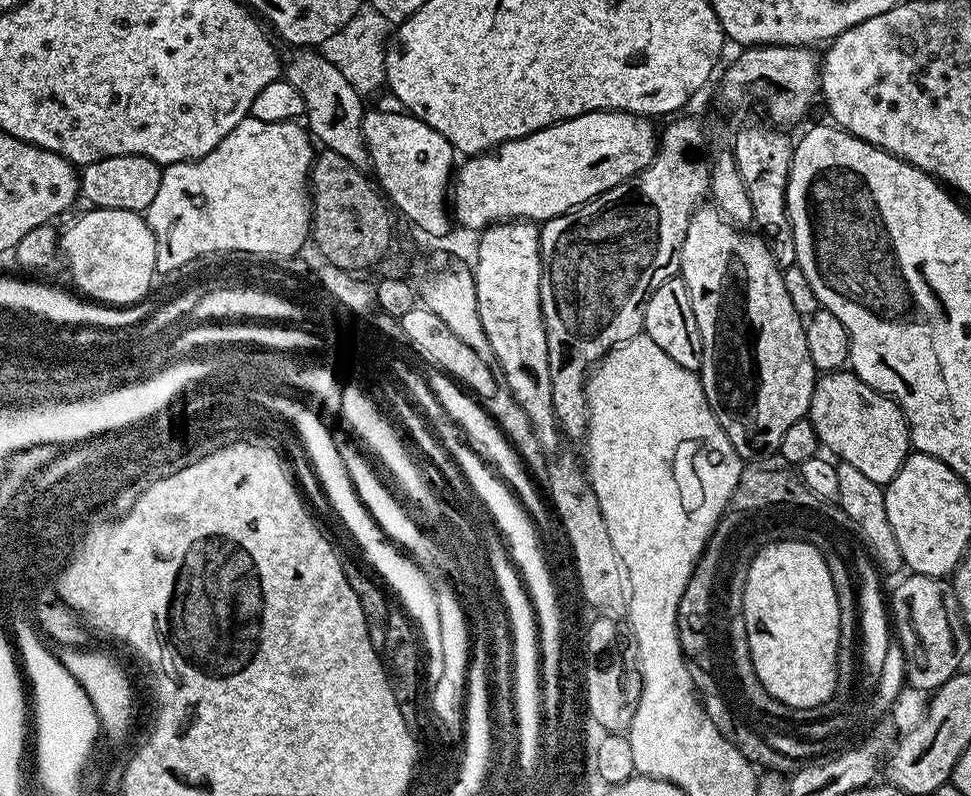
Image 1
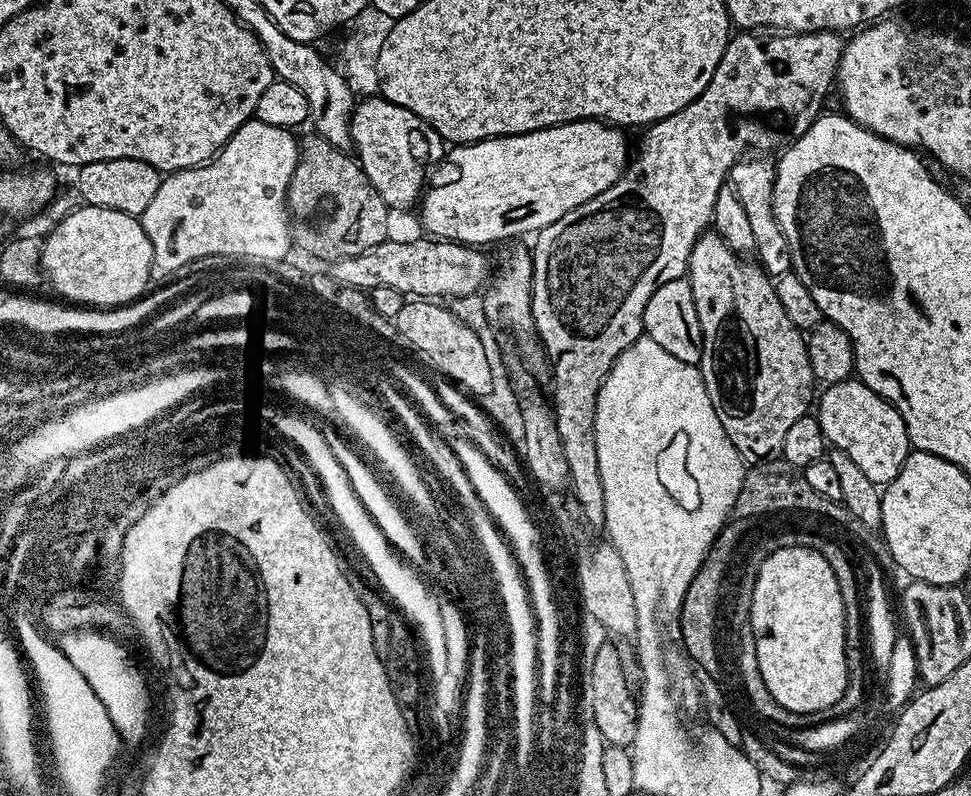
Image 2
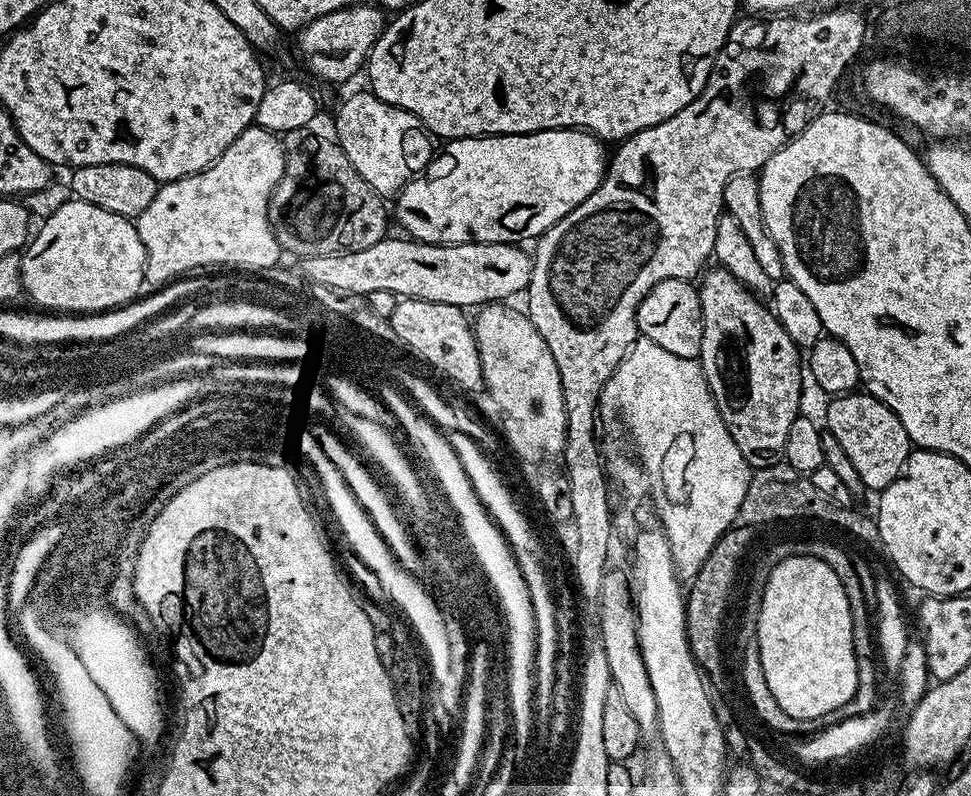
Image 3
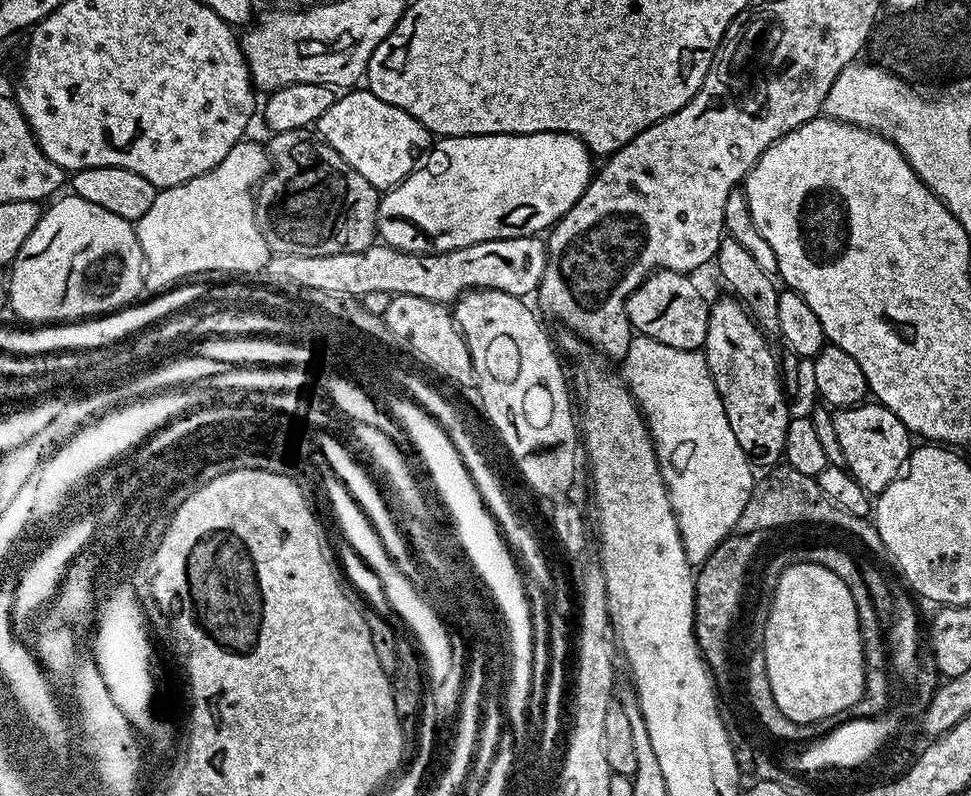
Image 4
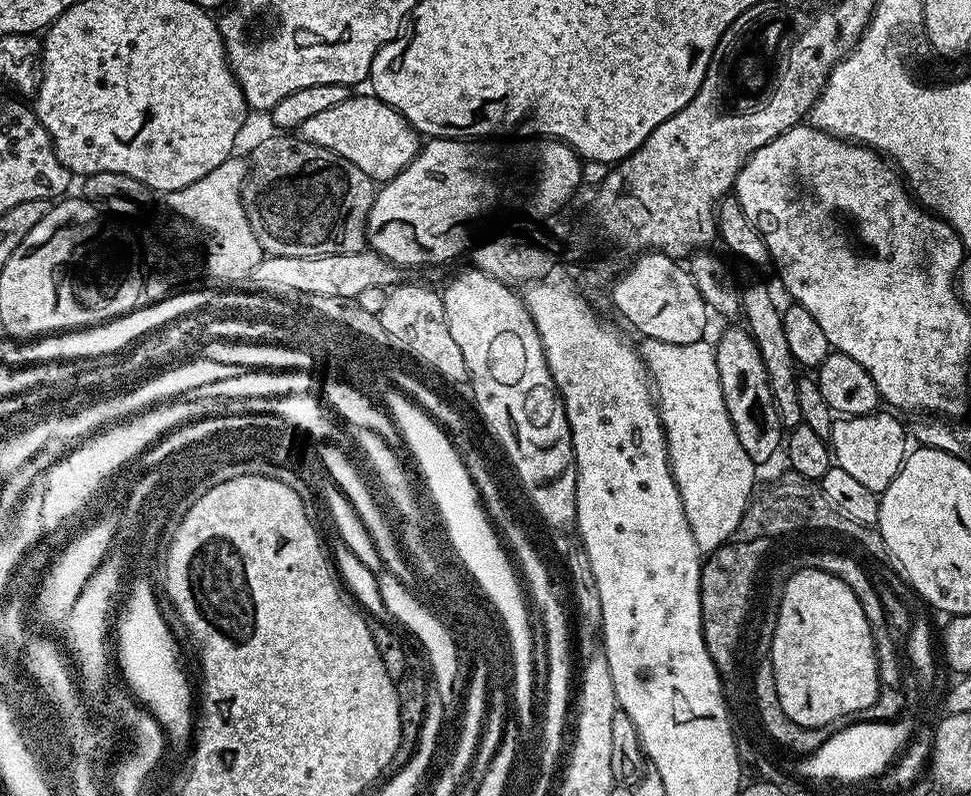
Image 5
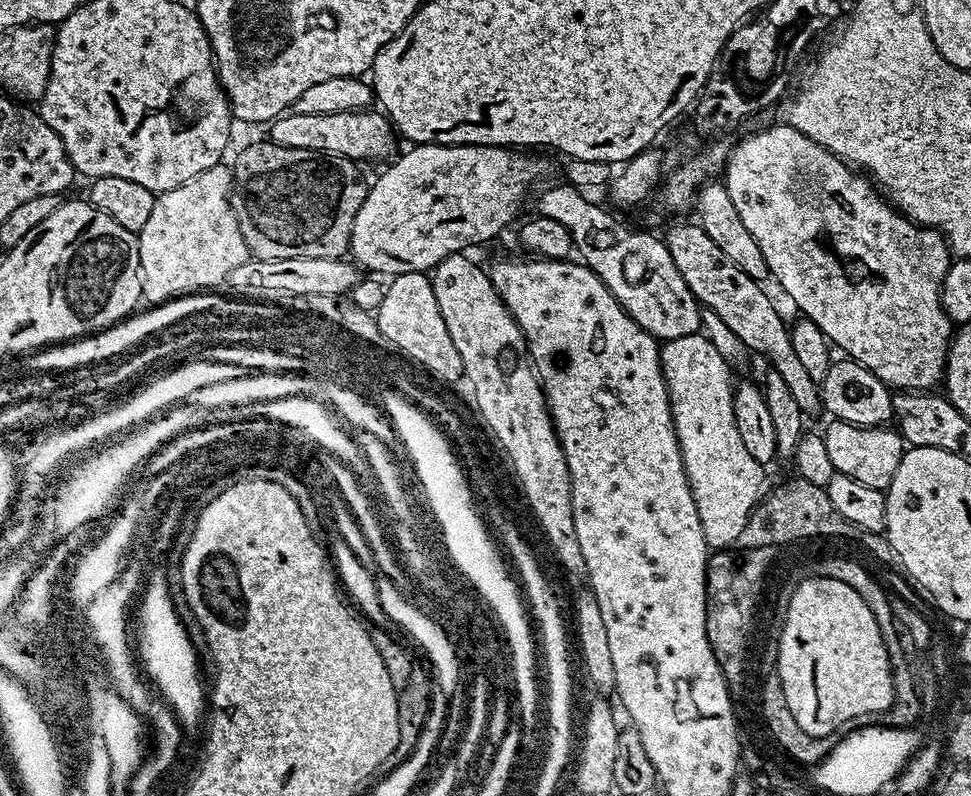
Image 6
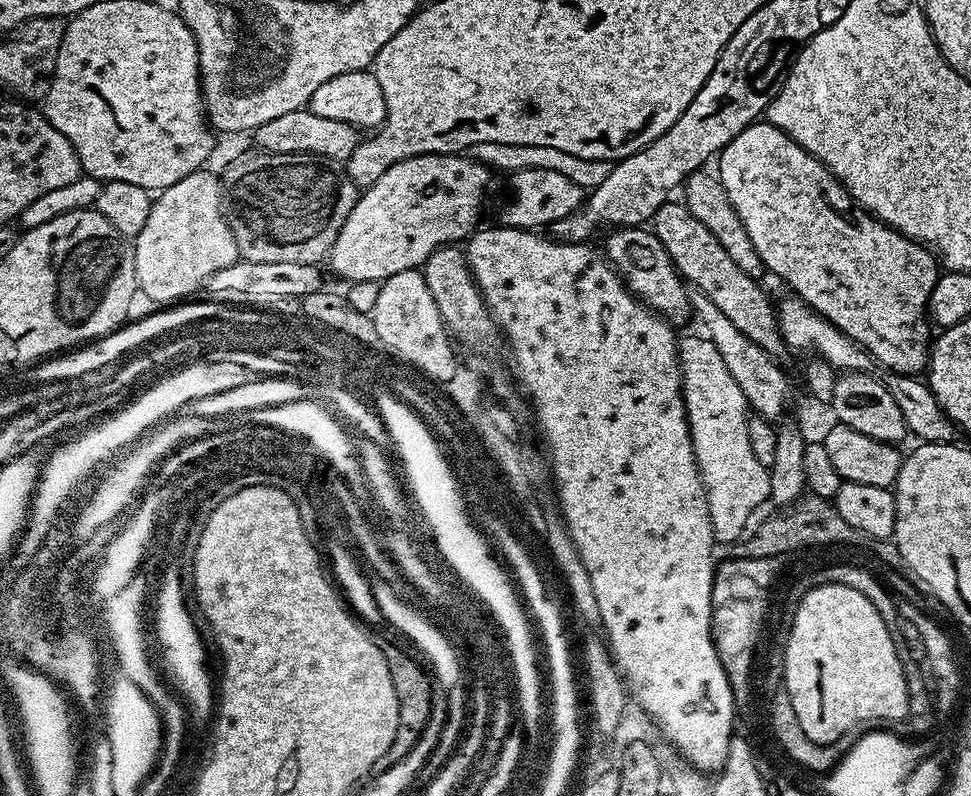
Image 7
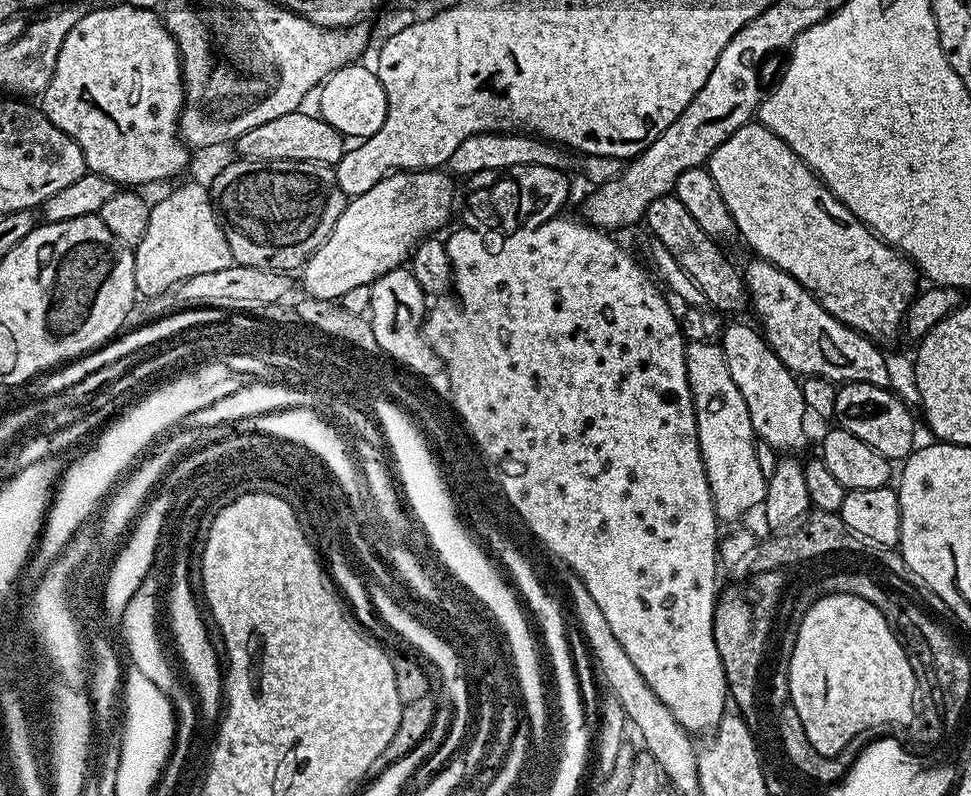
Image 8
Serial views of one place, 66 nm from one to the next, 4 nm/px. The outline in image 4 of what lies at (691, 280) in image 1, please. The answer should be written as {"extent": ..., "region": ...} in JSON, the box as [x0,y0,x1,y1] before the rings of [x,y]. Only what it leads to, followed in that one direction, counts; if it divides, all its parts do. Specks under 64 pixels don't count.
{"extent":[702,299,790,466],"region":[[[727,299],[711,301],[702,351],[722,398],[726,418],[730,418],[730,430],[734,430],[734,438],[738,438],[738,446],[742,446],[749,460],[771,460],[776,466],[784,454],[786,426],[790,419],[778,356],[768,345],[769,337],[739,300]]]}

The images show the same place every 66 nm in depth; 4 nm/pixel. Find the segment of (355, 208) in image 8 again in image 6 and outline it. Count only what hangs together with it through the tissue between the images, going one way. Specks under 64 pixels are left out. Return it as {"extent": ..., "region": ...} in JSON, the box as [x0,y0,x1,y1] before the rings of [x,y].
{"extent":[351,144,548,278],"region":[[[417,144],[409,149],[409,152],[401,151],[387,165],[389,168],[376,181],[371,181],[368,196],[358,210],[358,218],[354,218],[351,259],[361,269],[384,278],[407,272],[431,273],[446,257],[494,239],[507,224],[517,223],[516,215],[523,210],[528,191],[548,172],[548,164],[542,157],[527,156],[524,153],[527,151],[512,146]]]}

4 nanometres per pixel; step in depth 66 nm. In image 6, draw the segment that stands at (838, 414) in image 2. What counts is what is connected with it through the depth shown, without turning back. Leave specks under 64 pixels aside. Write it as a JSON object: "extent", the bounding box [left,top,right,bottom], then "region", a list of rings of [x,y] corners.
{"extent":[822,420,906,490],"region":[[[832,420],[829,425],[828,429],[823,429],[822,435],[830,462],[834,462],[834,470],[866,486],[887,490],[894,478],[894,470],[898,470],[898,462],[902,462],[906,451],[905,440],[899,431],[892,426],[863,428],[845,420]]]}

